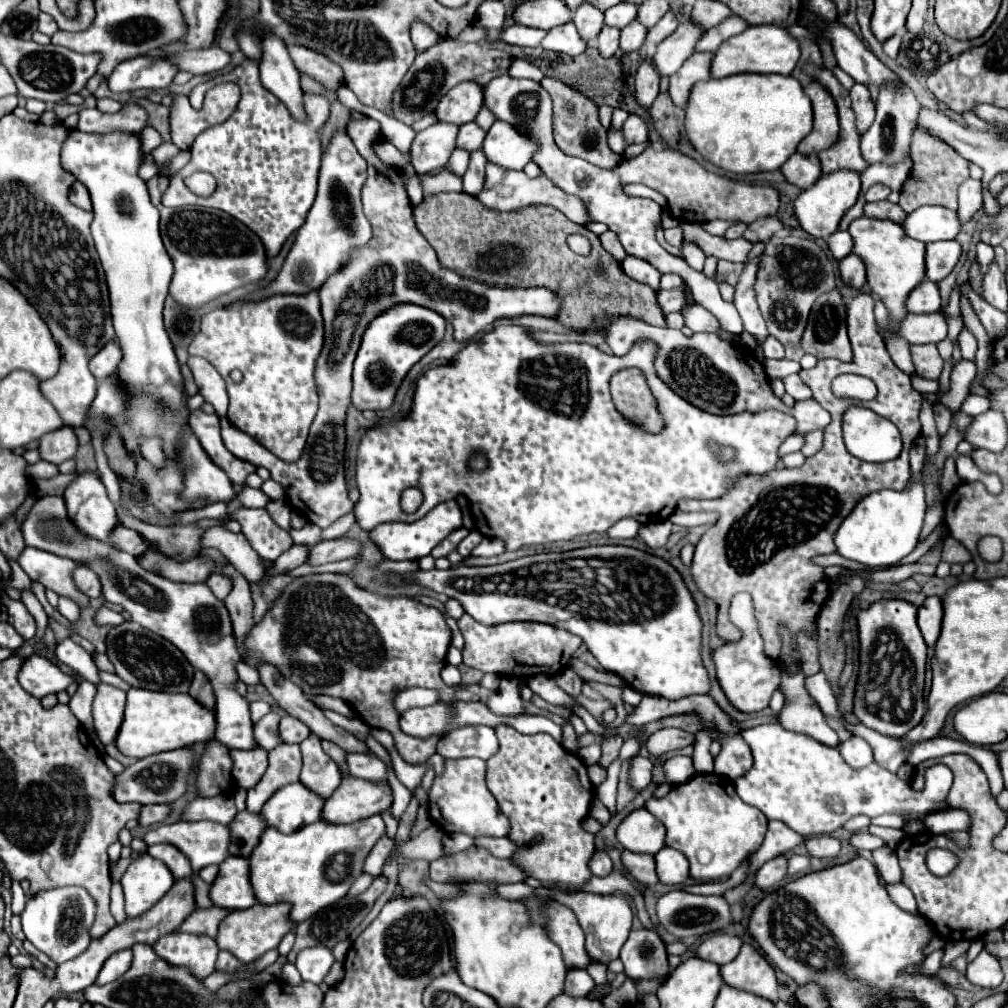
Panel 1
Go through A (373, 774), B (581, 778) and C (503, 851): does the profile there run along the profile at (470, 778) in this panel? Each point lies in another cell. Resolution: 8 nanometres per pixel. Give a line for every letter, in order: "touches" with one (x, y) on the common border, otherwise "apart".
A: apart
B: touches (495, 799)
C: touches (490, 836)

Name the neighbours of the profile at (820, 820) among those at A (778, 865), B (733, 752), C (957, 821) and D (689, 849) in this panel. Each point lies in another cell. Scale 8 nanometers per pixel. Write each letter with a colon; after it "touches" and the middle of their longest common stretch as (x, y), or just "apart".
A: apart
B: touches (751, 755)
C: touches (931, 814)
D: touches (747, 803)

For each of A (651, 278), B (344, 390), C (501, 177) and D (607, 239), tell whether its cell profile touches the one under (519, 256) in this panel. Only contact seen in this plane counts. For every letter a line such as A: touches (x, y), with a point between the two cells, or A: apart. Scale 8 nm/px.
A: touches (636, 280)
B: touches (473, 279)
C: touches (528, 206)
D: touches (607, 251)

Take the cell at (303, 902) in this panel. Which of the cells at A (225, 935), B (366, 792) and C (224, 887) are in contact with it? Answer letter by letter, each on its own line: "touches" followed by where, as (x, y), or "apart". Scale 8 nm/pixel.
A: touches (280, 902)
B: touches (350, 822)
C: touches (249, 881)

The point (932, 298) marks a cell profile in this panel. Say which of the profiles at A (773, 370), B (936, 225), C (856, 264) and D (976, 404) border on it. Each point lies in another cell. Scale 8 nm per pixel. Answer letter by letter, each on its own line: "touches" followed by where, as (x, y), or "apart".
A: apart
B: apart
C: apart
D: apart

